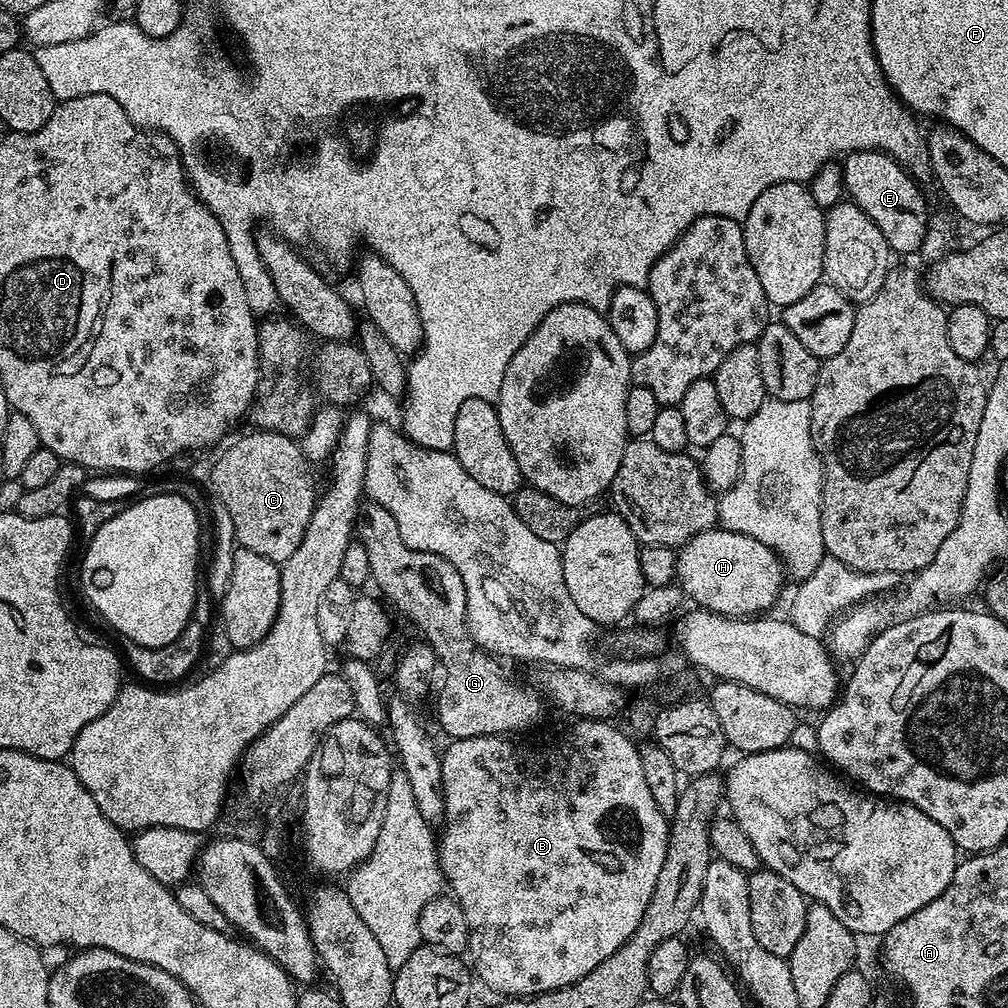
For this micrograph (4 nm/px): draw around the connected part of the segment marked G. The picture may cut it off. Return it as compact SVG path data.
M368 502L361 507L354 532L358 537L358 543L370 556L371 583L380 587L379 595L389 605L392 603L406 619L412 620L413 626L421 632L419 635L433 648L442 669L442 676L444 672L444 685L436 696L436 720L448 738L461 740L475 736L508 736L516 734L512 732L524 732L527 728L534 727L544 716L545 701L535 687L511 680L500 669L501 661L472 641L468 632L466 586L462 586L462 574L458 574L458 570L454 570L454 566L450 566L450 562L446 562L446 558L438 554L410 550L406 542L402 542L402 534L398 534L398 522L394 514L390 514L390 510L386 510L380 504Z

